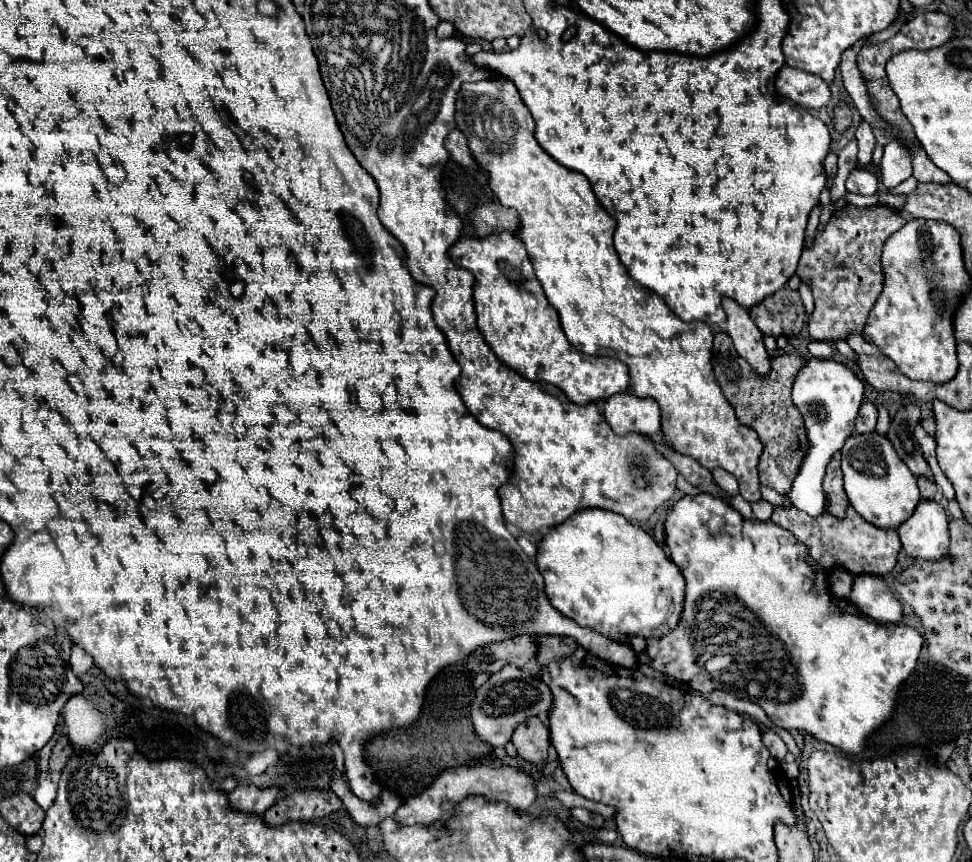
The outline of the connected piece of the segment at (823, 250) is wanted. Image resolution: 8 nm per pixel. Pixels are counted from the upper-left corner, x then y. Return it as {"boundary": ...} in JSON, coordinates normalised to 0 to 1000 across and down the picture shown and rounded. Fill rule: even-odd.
{"boundary":[[[870,238],[856,249],[846,268],[840,268],[835,284],[827,284],[819,319],[837,342],[840,356],[831,370],[831,386],[837,396],[870,396],[874,386],[889,384],[893,363],[909,333],[905,307],[909,280],[928,261],[932,261],[932,254],[918,240]]]}

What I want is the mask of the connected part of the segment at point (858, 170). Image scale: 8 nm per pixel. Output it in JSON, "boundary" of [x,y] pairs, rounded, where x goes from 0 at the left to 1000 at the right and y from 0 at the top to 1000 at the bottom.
{"boundary":[[[879,194],[872,210],[870,210],[872,224],[885,224],[885,226],[899,226],[903,222],[903,205],[899,198],[889,194]]]}

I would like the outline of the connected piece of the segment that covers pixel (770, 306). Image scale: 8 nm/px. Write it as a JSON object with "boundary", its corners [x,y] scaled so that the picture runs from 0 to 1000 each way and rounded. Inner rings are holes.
{"boundary":[[[805,333],[794,345],[772,358],[772,368],[786,389],[815,391],[827,382],[829,363],[821,338]]]}

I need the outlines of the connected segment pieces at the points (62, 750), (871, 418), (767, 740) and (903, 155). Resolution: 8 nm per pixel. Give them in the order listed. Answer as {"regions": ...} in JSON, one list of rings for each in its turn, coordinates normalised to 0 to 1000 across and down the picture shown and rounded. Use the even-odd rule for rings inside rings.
{"regions":[[[[62,855],[51,876],[51,897],[64,897],[72,876],[74,876],[74,864],[70,862],[68,855]]],[[[887,468],[883,486],[881,486],[881,502],[899,502],[901,498],[901,481],[903,474],[897,468]]],[[[792,846],[792,848],[788,848],[786,853],[784,853],[784,860],[786,860],[786,864],[788,864],[788,869],[794,874],[794,878],[796,881],[800,881],[800,883],[805,883],[807,881],[807,876],[811,874],[811,867],[809,867],[809,862]]],[[[918,164],[909,168],[909,182],[905,187],[905,198],[907,198],[907,212],[912,217],[926,215],[930,208],[938,203],[936,175],[926,164]]]]}

